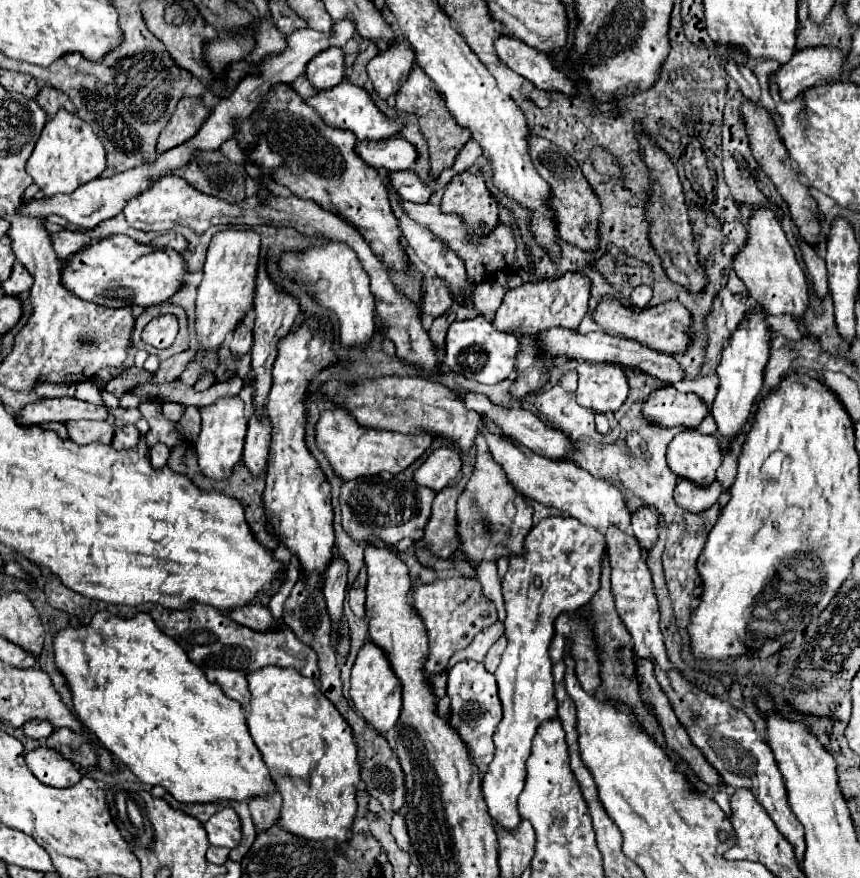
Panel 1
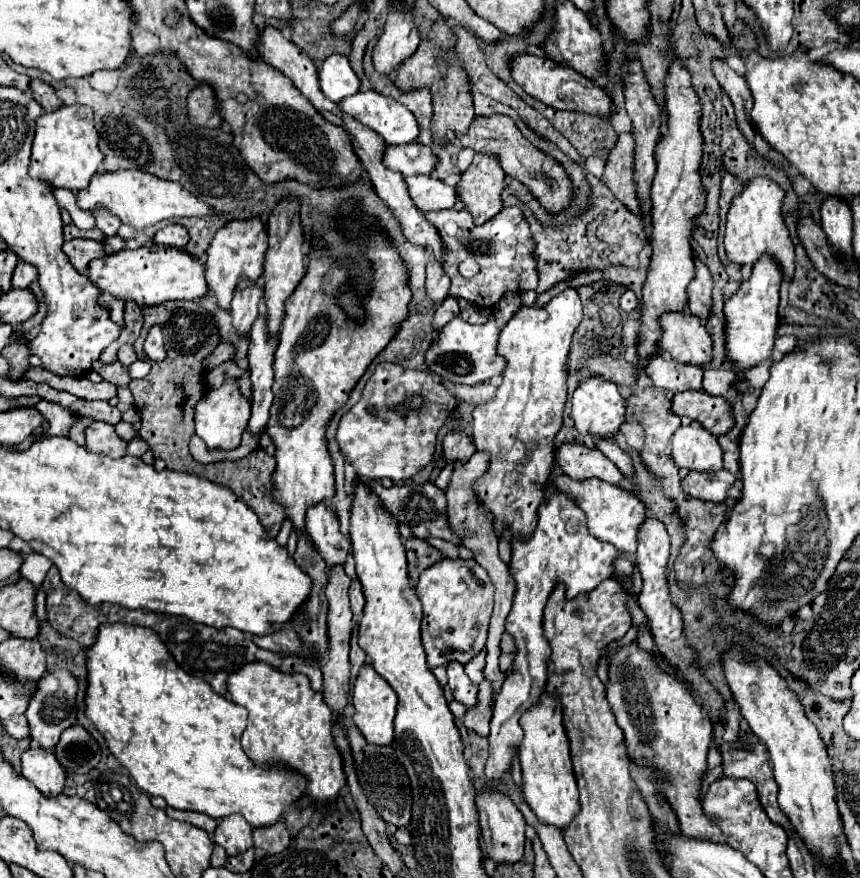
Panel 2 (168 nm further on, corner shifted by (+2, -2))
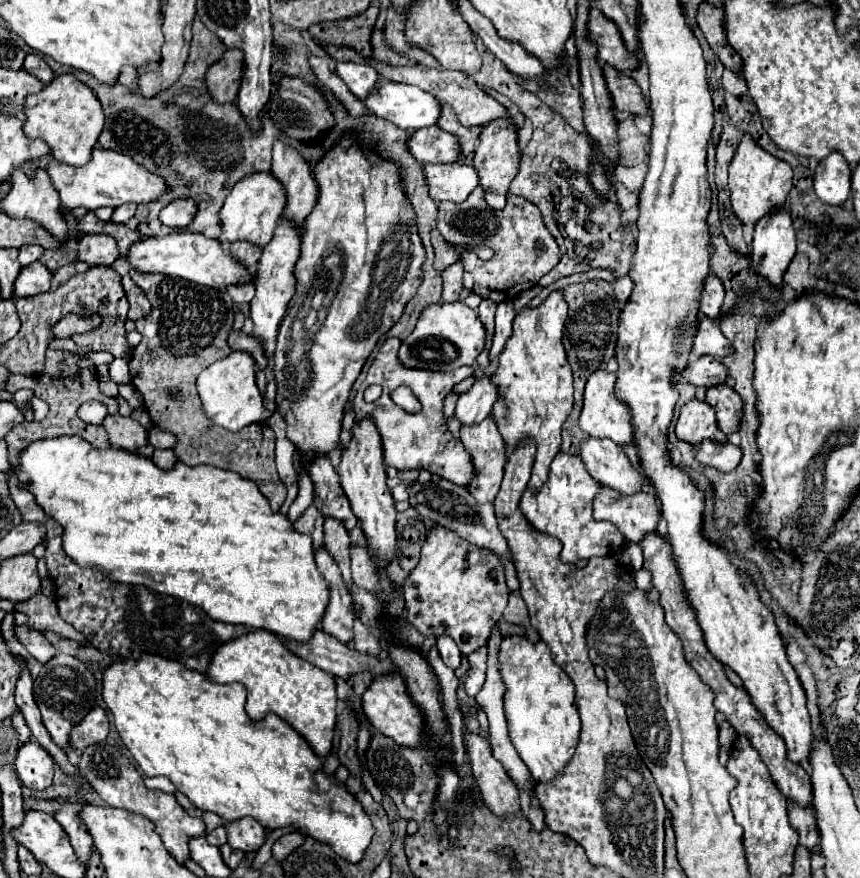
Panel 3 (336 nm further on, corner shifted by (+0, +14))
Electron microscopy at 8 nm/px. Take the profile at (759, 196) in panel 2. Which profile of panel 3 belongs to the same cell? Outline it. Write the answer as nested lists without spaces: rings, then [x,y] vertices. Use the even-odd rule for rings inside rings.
[[[744,136],[736,150],[734,162],[730,164],[728,186],[730,186],[730,204],[734,216],[742,224],[748,222],[756,224],[762,216],[786,206],[788,194],[792,190],[792,168],[788,162],[778,160],[766,150],[762,150],[750,136]]]

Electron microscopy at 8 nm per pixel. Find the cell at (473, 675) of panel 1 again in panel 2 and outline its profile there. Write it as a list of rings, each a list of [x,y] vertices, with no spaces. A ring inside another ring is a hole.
[[[460,662],[448,664],[448,686],[458,702],[462,702],[466,708],[472,708],[476,704],[476,692],[478,686],[470,682],[470,678],[464,672],[464,666]]]

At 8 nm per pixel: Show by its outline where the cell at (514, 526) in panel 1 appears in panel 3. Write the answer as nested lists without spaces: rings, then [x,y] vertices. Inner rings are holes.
[[[554,290],[550,296],[538,306],[538,308],[522,308],[514,318],[514,332],[510,340],[506,342],[496,372],[492,374],[492,384],[498,388],[498,400],[494,402],[490,418],[496,422],[504,444],[508,450],[514,450],[522,440],[534,440],[536,442],[536,456],[532,466],[532,478],[530,488],[538,490],[548,480],[548,470],[554,460],[554,456],[560,452],[560,428],[566,420],[566,416],[572,410],[574,398],[572,398],[572,368],[566,358],[566,350],[562,344],[564,328],[568,320],[568,302],[564,300],[564,294]]]

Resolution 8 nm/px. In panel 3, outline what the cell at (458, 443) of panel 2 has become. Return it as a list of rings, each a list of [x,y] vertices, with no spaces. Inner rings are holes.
[[[480,378],[468,392],[460,394],[454,418],[458,418],[464,426],[480,424],[490,414],[496,398],[498,392],[494,392],[494,384],[490,386],[490,378]]]

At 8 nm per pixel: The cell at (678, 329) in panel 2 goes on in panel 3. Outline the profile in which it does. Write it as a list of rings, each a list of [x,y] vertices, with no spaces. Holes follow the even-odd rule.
[[[698,314],[698,330],[694,336],[690,360],[696,360],[704,354],[714,356],[714,358],[722,358],[722,356],[728,356],[730,352],[732,352],[732,348],[730,348],[728,340],[722,336],[718,324],[714,324],[704,314]]]

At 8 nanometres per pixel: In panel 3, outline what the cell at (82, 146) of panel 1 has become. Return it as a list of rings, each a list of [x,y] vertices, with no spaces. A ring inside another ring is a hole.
[[[70,74],[56,76],[52,84],[44,86],[38,94],[26,98],[26,124],[28,140],[44,140],[52,148],[52,156],[68,166],[84,166],[92,158],[92,150],[104,126],[102,104],[94,92]]]

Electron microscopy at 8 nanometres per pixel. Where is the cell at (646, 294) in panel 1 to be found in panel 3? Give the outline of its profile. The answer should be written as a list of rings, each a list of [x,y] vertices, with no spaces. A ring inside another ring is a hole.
[[[622,276],[622,278],[618,278],[618,280],[614,282],[614,298],[616,298],[618,302],[624,304],[624,302],[630,298],[632,288],[634,288],[634,282],[632,282],[630,276]]]

